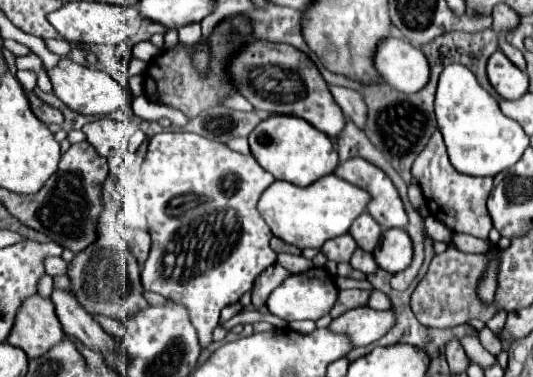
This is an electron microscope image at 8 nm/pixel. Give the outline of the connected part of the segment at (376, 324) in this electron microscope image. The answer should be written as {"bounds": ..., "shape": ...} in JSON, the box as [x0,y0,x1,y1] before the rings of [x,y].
{"bounds":[328,307,394,347],"shape":[[[356,307],[348,313],[336,317],[328,329],[332,333],[342,333],[350,339],[350,345],[366,347],[380,337],[388,333],[388,329],[394,325],[394,313],[388,311],[374,311],[370,307]]]}

